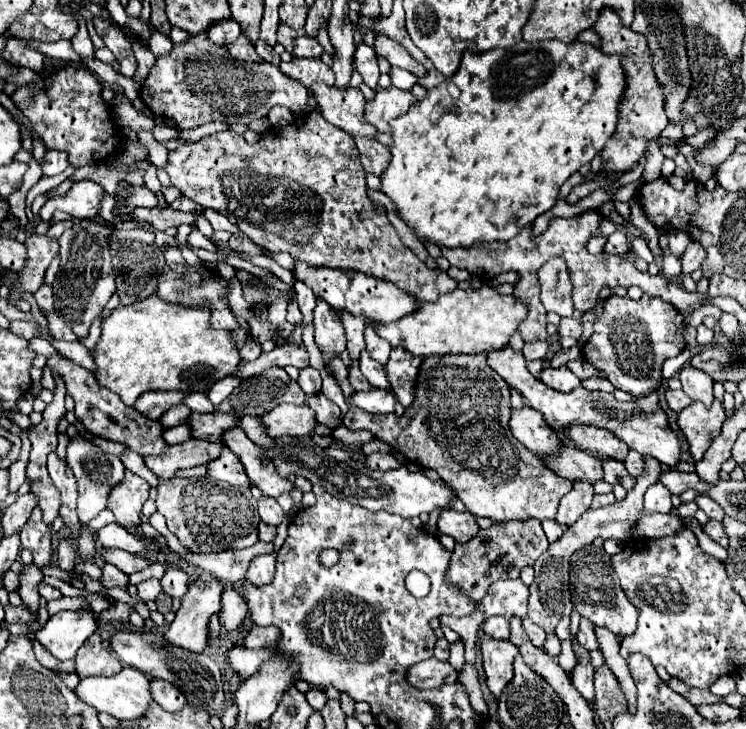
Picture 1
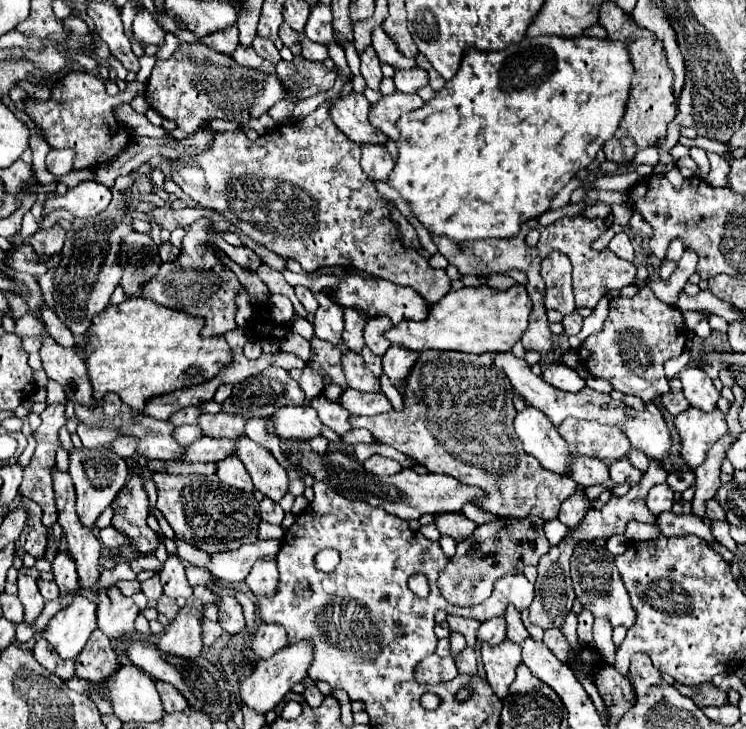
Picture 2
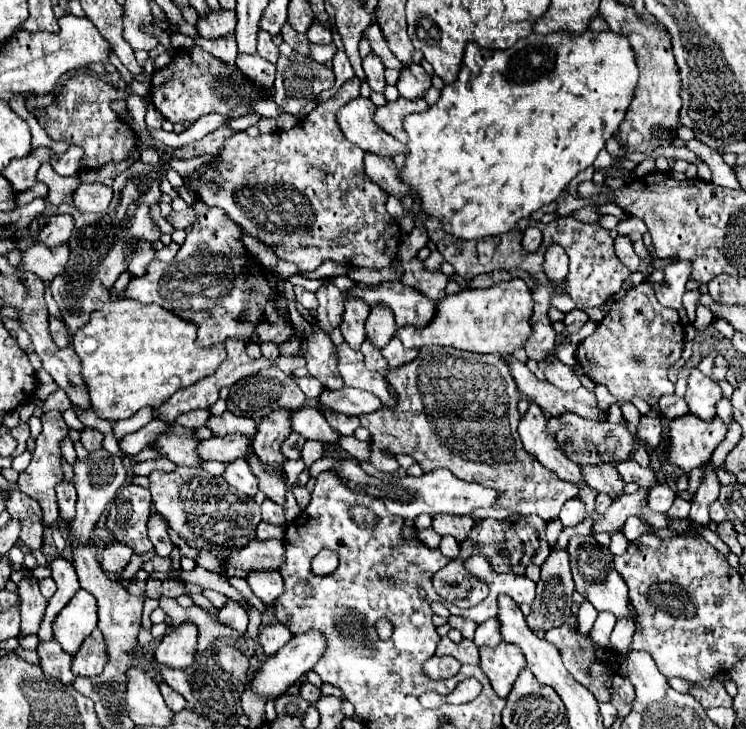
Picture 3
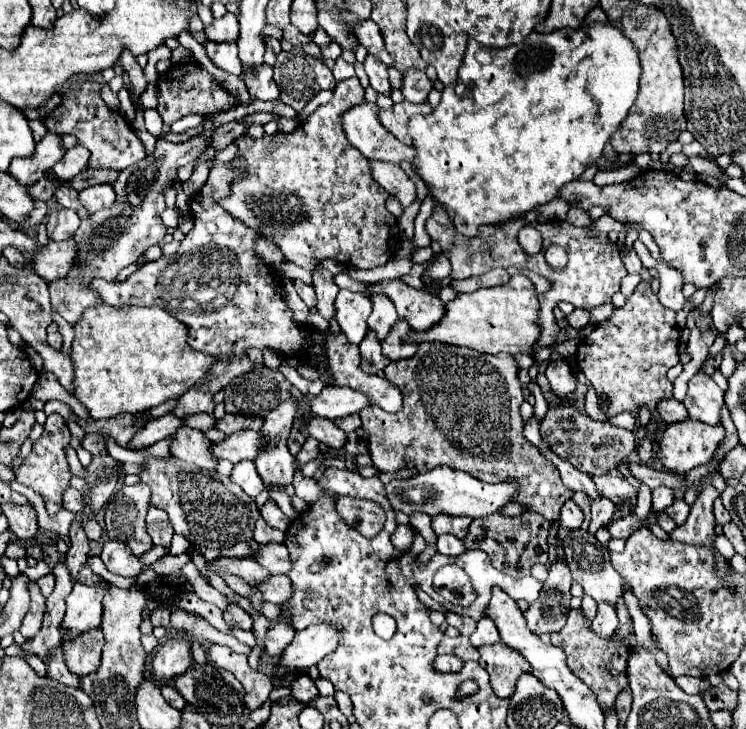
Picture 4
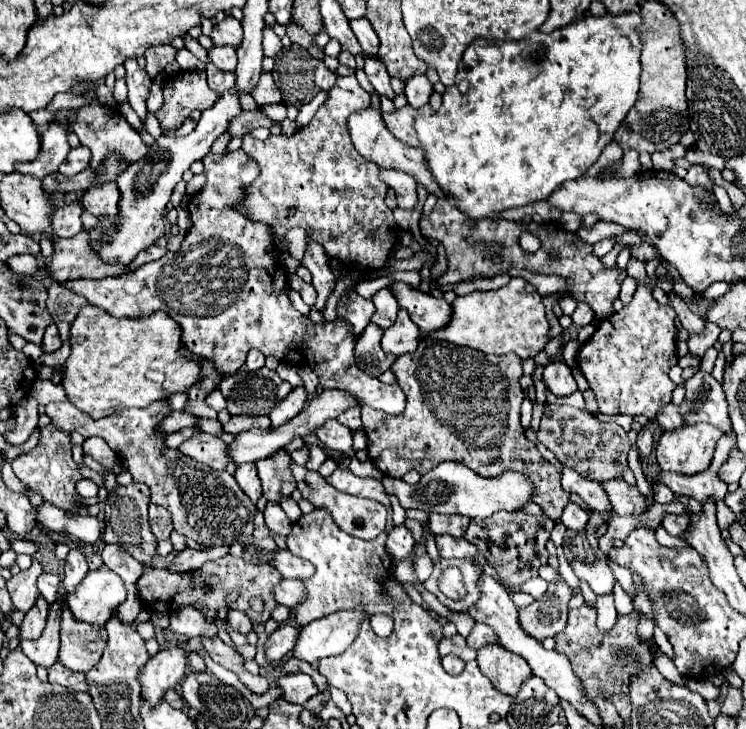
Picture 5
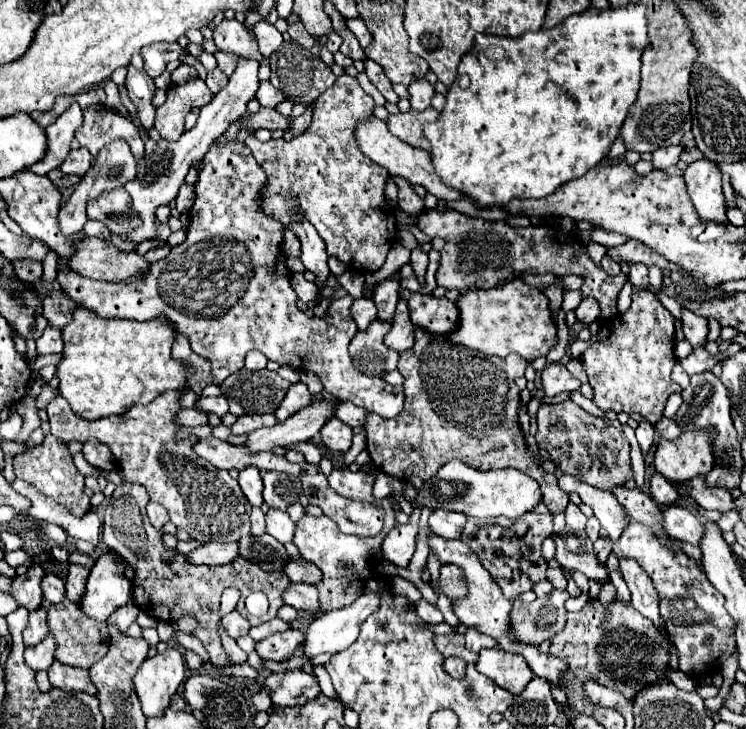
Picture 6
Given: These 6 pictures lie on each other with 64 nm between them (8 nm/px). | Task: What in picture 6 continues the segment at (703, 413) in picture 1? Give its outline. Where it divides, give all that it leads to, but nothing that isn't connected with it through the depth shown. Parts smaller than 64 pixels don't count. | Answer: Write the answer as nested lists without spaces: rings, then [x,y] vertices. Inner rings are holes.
[[[682,432],[676,440],[660,440],[654,452],[654,468],[674,486],[704,476],[714,468],[708,432]]]

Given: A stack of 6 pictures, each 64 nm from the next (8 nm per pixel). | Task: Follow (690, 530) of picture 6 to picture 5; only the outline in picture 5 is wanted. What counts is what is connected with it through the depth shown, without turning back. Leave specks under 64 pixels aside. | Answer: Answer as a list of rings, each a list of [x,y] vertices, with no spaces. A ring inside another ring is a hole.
[[[688,513],[683,515],[667,514],[663,518],[661,526],[670,536],[682,536],[690,528],[690,515]]]

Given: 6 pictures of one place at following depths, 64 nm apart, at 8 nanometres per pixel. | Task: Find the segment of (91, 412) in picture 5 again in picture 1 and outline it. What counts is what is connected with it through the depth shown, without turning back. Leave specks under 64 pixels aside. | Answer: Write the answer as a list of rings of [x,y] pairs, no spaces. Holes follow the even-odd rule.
[[[148,296],[142,302],[130,306],[118,306],[110,316],[102,320],[102,334],[98,344],[92,348],[92,358],[98,370],[94,372],[96,382],[102,388],[116,392],[126,406],[134,406],[134,402],[144,392],[166,392],[166,390],[198,390],[208,392],[212,384],[236,372],[240,364],[240,354],[236,344],[230,340],[230,332],[212,330],[210,328],[210,310],[206,306],[184,308],[178,304],[162,302],[156,296]]]

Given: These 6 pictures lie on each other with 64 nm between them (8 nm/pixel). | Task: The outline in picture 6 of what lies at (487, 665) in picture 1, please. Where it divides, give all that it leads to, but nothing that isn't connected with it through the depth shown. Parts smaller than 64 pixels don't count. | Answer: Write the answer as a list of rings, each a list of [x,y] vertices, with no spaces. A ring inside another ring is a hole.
[[[498,648],[482,650],[476,662],[476,670],[512,694],[520,694],[526,688],[528,680],[534,676],[524,656],[516,656]]]

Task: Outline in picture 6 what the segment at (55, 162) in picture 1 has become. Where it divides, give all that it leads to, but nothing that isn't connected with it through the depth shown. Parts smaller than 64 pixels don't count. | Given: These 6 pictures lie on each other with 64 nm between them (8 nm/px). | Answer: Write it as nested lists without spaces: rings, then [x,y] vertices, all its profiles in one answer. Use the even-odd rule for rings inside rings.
[[[78,148],[78,150],[70,150],[68,158],[64,160],[64,164],[60,166],[60,170],[64,174],[74,174],[74,176],[84,176],[88,166],[92,164],[92,154],[86,148]]]

